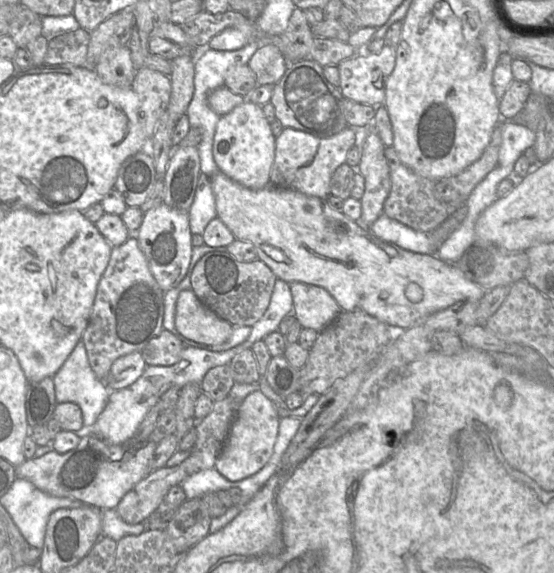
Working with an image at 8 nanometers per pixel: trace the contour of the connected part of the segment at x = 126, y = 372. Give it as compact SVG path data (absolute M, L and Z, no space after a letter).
M140 351L121 356L113 362L104 382L110 391L126 388L142 375L146 366Z

